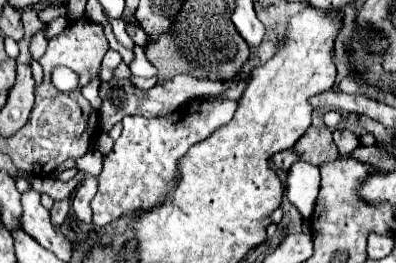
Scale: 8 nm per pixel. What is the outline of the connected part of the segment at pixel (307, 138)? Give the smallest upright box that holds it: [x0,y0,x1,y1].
[294,127,338,165]

